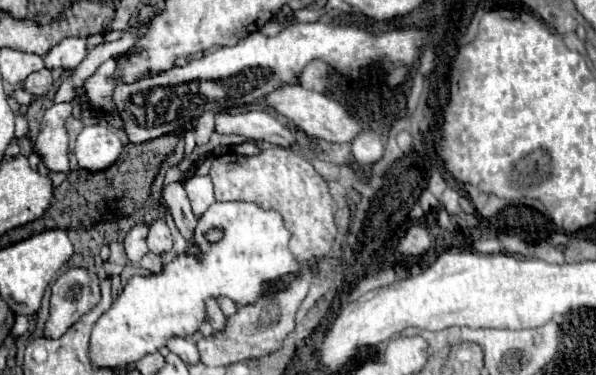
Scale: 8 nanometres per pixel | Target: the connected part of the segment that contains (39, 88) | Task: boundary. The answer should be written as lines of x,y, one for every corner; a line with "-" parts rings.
44,68
42,72
34,72
34,76
28,76
26,84
22,84
22,86
24,86
24,90
28,90
28,92
32,92
36,96
44,96
44,94
50,92
52,84
54,84
52,74
50,74
50,70

